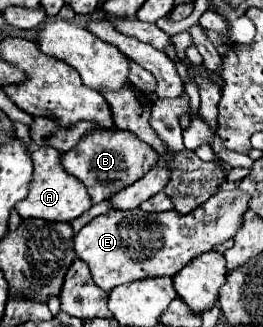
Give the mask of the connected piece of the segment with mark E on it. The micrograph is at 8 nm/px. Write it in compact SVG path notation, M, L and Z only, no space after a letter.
M239 189L217 191L209 201L187 215L175 211L143 213L141 209L113 209L91 219L75 235L75 253L89 265L93 281L103 291L111 291L117 285L137 279L161 275L173 277L193 257L211 251L215 245L225 243L233 233L237 233L243 213L247 211L247 199L247 193Z

